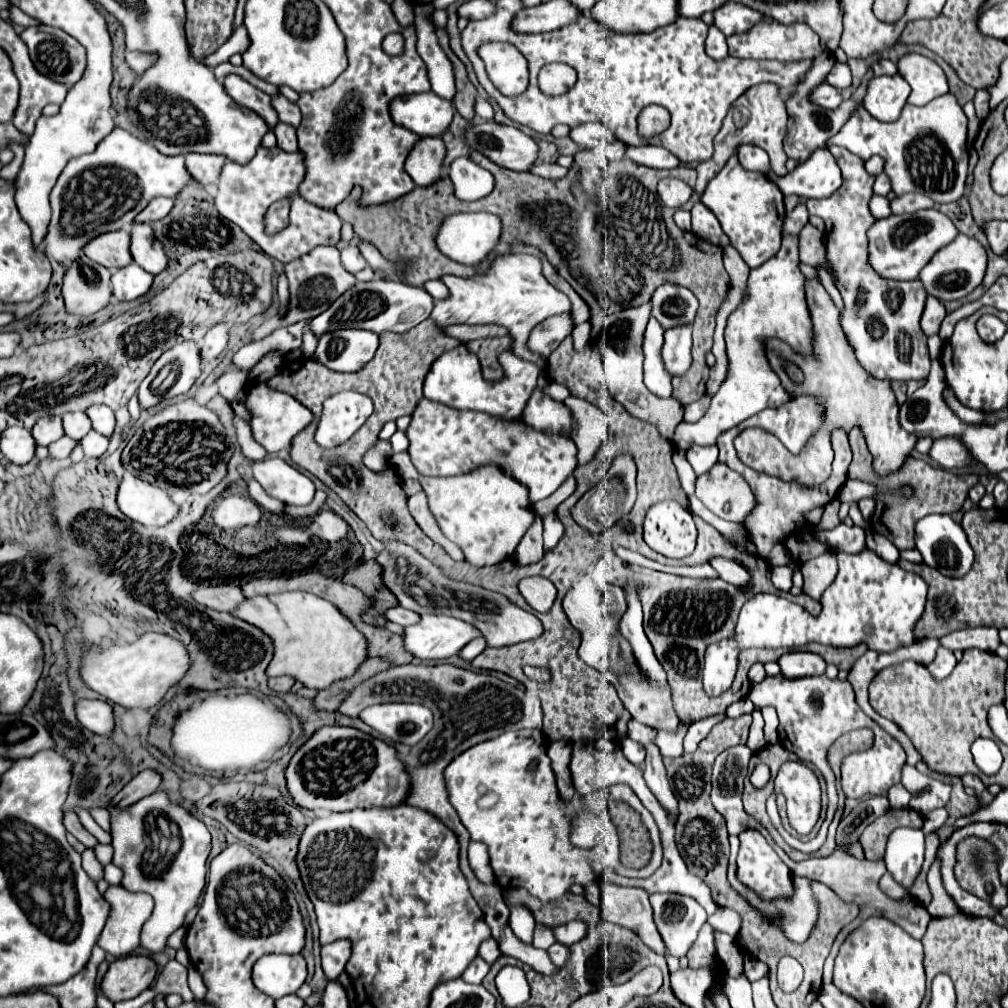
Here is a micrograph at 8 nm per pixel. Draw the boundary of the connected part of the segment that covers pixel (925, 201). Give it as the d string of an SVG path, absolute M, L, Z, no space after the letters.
M903 194L891 200L893 214L905 214L905 212L917 212L921 208L933 208L935 202L929 200L925 194Z

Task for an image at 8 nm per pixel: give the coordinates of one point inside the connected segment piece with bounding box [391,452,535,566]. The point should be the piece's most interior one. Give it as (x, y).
(486, 512)

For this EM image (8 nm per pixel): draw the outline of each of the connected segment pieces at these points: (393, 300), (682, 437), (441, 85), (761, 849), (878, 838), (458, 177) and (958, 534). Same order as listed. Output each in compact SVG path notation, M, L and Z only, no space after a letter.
M377 278L375 282L357 282L343 296L339 296L323 314L311 320L311 330L315 336L339 328L363 328L375 334L383 332L407 332L413 326L429 318L433 310L433 298L423 286L411 286L405 282L387 282Z
M783 236L781 250L773 258L769 258L765 264L751 270L743 300L729 314L727 326L725 326L725 352L727 352L727 360L729 360L727 376L721 382L719 392L713 396L709 412L695 423L681 422L675 428L675 444L679 448L687 450L693 444L715 444L717 436L723 430L737 426L739 422L755 416L757 412L761 412L765 408L779 408L779 406L787 404L789 400L793 400L793 394L781 386L781 380L777 378L777 374L773 372L773 368L765 356L765 344L771 338L783 340L801 356L813 354L813 320L811 320L811 312L809 312L807 300L805 300L805 276L799 270L799 236Z
M431 4L415 6L415 26L417 26L417 52L427 66L431 90L441 98L451 100L457 94L457 86L453 80L453 64L437 42L435 28L427 20L427 14L433 12Z
M757 830L739 834L741 850L737 856L737 876L763 898L791 894L789 868L773 852L767 840Z
M887 810L883 816L871 822L865 828L859 842L863 844L867 860L881 860L885 852L887 836L901 826L909 828L923 828L923 816L915 810Z
M469 156L457 158L449 168L449 178L455 186L455 196L459 200L479 200L485 198L493 186L495 180L491 172L477 166Z
M947 514L921 518L915 528L915 544L917 544L917 550L923 554L925 564L929 564L931 568L937 568L945 576L961 578L965 576L965 572L969 572L969 568L975 562L975 552L969 544L969 538L965 536L965 530Z

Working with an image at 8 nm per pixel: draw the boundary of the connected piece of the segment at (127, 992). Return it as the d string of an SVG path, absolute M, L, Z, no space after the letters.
M129 954L117 958L105 978L103 978L103 992L111 1002L135 998L143 990L147 990L157 976L157 962L149 956Z

